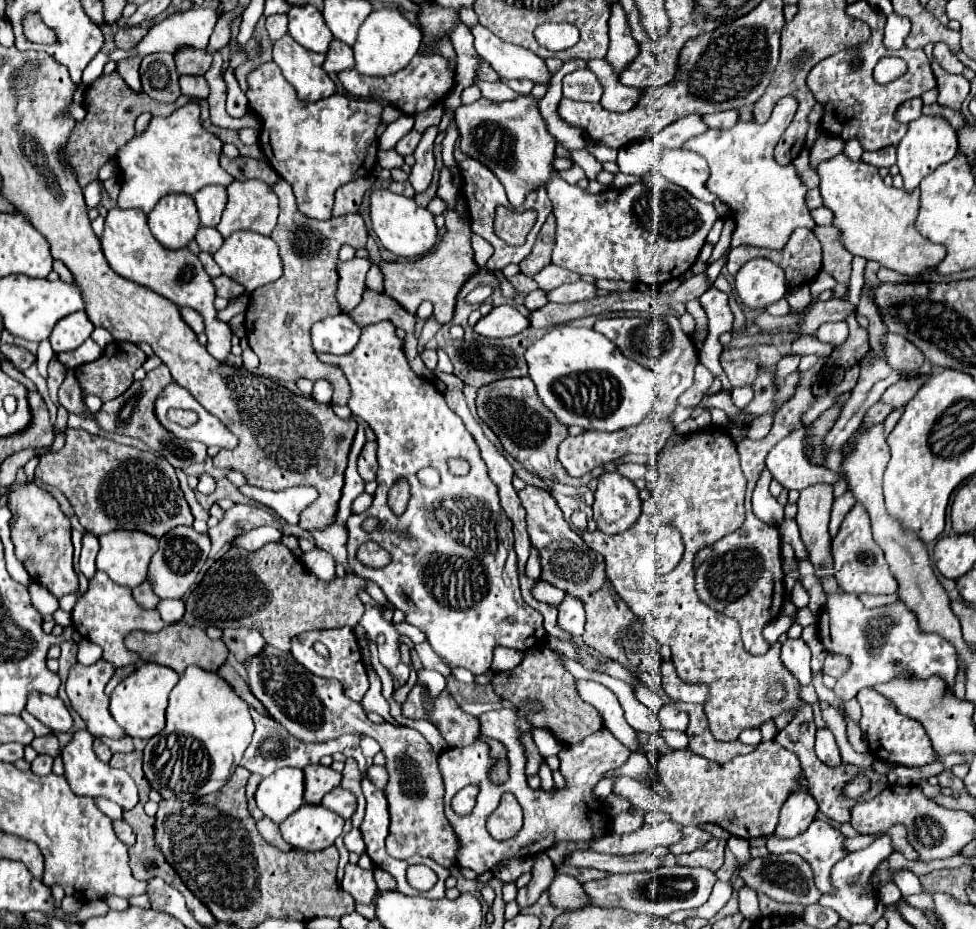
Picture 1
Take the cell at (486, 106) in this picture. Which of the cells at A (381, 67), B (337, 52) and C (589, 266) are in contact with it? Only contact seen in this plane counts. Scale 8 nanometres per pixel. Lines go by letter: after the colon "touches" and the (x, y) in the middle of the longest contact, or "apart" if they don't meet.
A: apart
B: apart
C: touches (549, 178)

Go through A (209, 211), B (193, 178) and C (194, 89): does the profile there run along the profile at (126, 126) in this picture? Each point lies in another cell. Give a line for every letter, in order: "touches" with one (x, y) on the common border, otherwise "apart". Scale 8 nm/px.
A: apart
B: touches (173, 111)
C: touches (187, 96)

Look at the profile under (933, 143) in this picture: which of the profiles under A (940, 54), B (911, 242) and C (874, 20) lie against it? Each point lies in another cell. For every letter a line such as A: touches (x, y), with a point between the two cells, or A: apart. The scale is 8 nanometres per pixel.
A: apart
B: touches (909, 192)
C: touches (904, 134)

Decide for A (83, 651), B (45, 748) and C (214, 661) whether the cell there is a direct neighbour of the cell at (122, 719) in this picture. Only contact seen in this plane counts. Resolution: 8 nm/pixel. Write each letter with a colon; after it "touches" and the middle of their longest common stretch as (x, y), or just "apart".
A: apart
B: apart
C: touches (161, 664)

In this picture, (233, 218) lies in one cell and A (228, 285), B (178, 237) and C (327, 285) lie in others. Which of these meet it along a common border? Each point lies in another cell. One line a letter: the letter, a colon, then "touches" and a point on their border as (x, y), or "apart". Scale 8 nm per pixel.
A: apart
B: apart
C: touches (275, 193)

